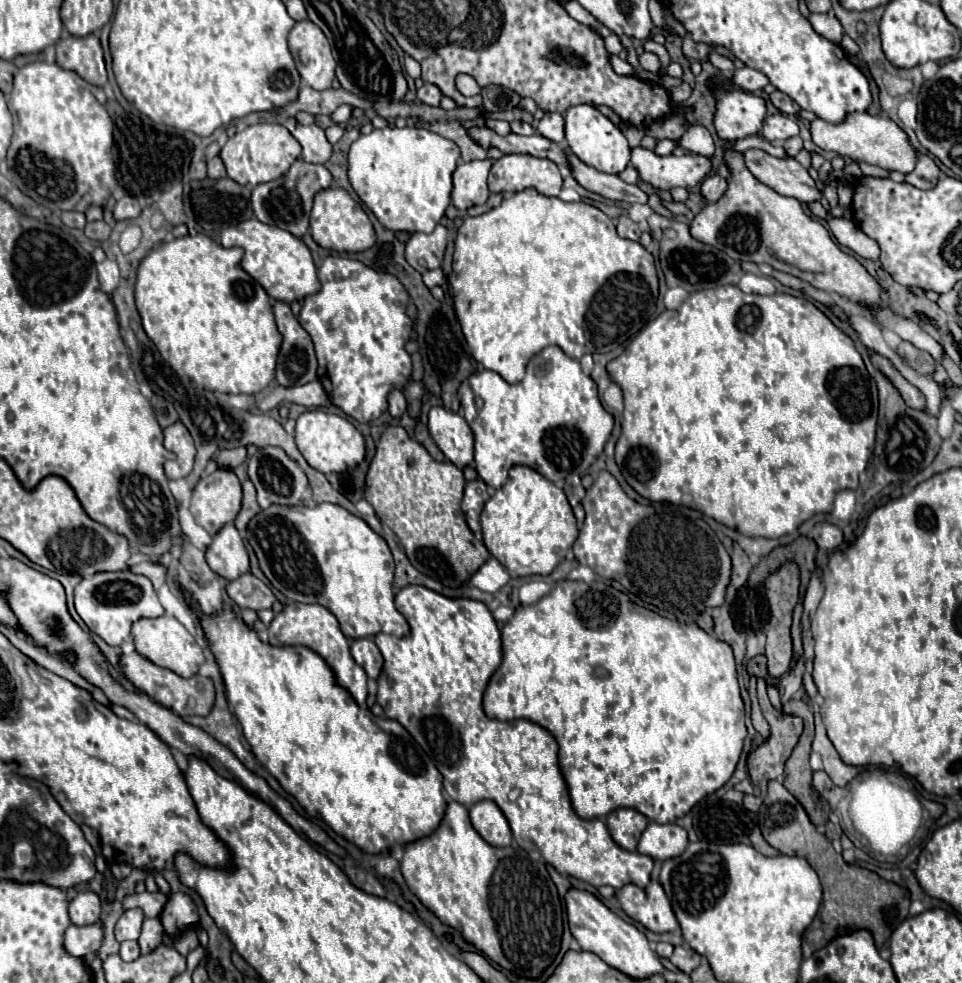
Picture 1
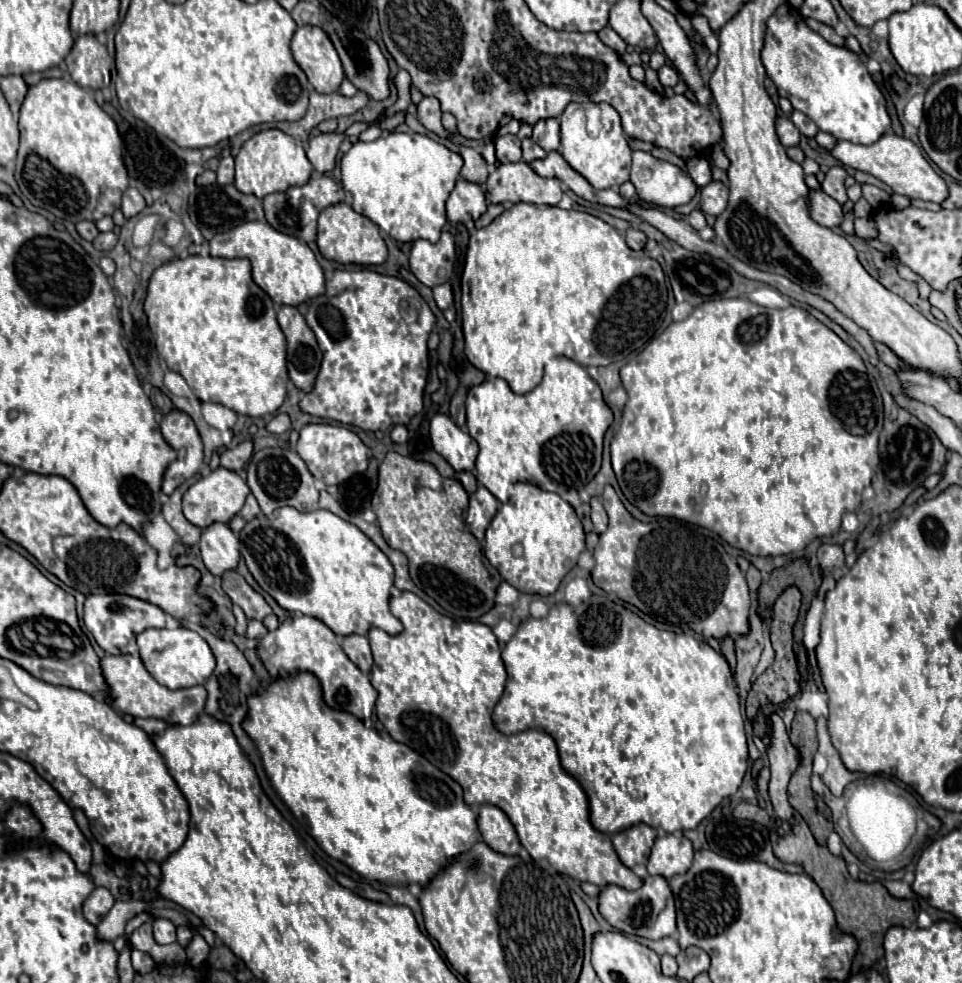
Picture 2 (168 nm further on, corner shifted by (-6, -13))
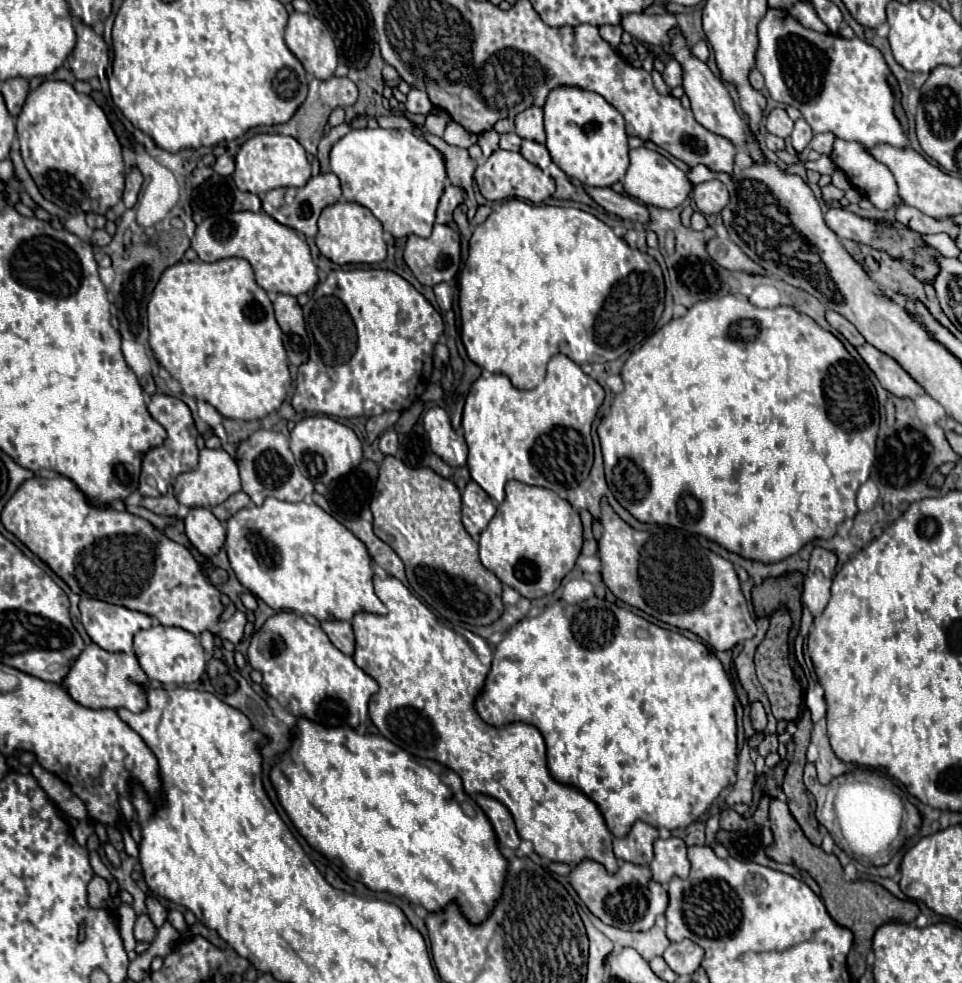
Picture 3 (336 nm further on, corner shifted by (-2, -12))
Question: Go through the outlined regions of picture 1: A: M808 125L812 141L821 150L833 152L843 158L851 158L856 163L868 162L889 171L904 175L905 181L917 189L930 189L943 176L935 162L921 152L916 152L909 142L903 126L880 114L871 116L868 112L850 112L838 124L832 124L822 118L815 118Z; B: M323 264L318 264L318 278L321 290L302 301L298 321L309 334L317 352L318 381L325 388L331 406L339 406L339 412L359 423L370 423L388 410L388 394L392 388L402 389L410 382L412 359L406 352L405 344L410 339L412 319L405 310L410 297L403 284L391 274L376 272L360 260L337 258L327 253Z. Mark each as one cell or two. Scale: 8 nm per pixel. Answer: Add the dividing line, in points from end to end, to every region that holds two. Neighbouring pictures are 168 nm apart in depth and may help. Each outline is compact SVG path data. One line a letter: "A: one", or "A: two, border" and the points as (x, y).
A: two, border (916, 152), (914, 168), (903, 174)
B: one

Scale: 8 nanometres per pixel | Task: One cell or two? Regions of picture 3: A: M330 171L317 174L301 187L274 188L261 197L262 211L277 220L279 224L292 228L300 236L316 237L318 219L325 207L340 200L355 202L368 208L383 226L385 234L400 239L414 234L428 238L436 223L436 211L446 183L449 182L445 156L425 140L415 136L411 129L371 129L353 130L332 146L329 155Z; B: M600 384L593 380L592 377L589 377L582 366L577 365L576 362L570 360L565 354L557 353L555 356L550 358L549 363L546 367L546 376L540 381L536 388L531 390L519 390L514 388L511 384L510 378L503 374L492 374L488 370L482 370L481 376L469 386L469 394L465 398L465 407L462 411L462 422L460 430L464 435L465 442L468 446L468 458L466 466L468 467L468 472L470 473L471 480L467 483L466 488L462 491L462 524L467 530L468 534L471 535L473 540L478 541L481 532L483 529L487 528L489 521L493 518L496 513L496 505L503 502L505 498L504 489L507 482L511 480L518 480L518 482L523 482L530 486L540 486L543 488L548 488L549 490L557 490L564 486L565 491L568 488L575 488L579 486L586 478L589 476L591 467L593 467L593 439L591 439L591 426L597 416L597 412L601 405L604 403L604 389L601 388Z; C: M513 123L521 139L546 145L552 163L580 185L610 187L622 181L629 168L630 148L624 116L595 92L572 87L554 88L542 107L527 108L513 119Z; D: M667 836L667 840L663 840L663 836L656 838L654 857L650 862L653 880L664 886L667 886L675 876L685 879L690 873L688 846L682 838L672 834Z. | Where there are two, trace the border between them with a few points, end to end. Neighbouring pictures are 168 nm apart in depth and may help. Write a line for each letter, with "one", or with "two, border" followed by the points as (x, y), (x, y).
A: two, border (330, 171), (338, 179), (343, 199)
B: two, border (471, 479), (484, 491), (496, 504)
C: two, border (542, 106), (543, 125), (546, 144)
D: one

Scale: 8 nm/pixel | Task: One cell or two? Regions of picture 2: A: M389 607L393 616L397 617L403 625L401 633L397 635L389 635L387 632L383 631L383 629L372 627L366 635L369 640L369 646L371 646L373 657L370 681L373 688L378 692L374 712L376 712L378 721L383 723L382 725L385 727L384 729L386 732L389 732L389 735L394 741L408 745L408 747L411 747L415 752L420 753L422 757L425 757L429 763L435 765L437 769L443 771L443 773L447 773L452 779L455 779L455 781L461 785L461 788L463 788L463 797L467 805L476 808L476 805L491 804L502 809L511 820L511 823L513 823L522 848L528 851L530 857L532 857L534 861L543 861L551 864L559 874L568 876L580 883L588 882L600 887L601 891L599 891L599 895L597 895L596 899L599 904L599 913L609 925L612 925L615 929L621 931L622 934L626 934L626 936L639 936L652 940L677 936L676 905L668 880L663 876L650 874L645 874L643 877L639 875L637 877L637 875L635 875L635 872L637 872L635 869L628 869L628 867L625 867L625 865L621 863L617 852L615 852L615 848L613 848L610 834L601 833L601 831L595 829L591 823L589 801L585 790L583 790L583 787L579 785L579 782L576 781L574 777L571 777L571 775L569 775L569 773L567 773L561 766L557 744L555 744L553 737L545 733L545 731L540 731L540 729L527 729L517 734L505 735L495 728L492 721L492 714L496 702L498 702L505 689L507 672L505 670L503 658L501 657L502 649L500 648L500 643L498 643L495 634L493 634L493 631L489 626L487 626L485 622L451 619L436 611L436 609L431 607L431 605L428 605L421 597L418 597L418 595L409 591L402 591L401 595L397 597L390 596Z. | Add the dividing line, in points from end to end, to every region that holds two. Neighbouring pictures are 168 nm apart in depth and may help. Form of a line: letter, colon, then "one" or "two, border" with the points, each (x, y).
A: two, border (642, 877), (641, 883), (634, 889), (627, 889), (618, 884), (611, 883), (600, 887)

